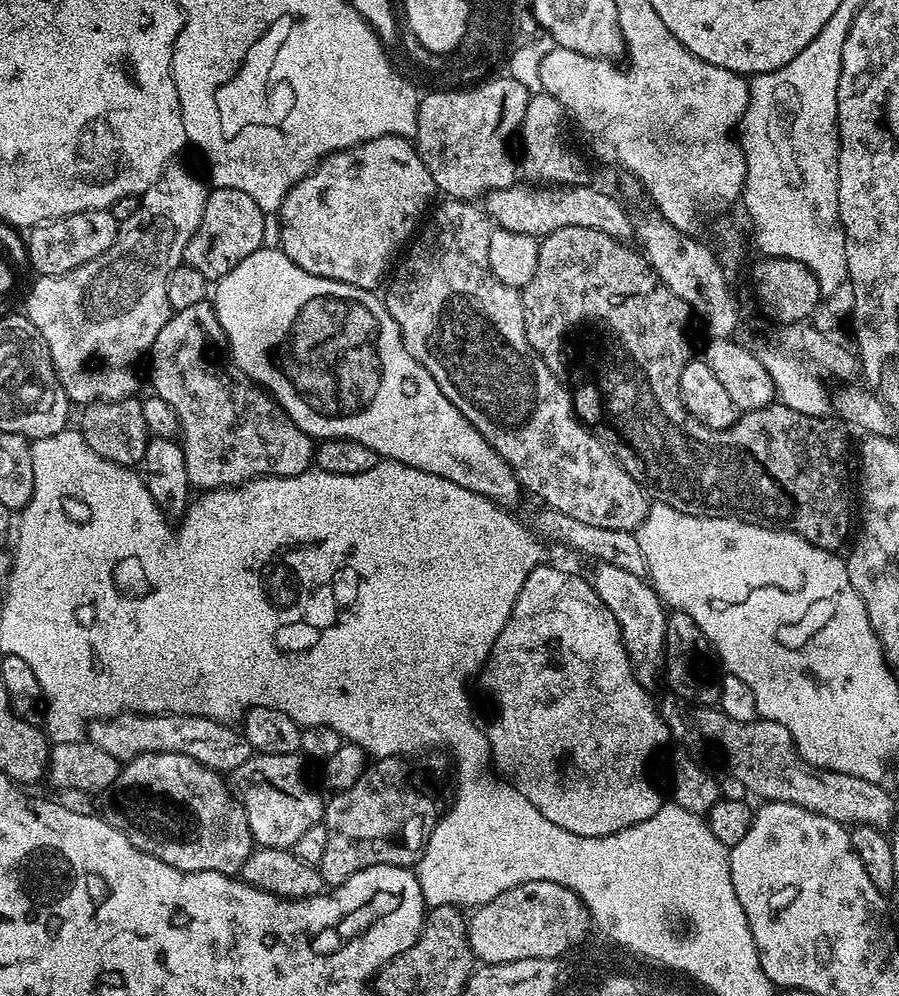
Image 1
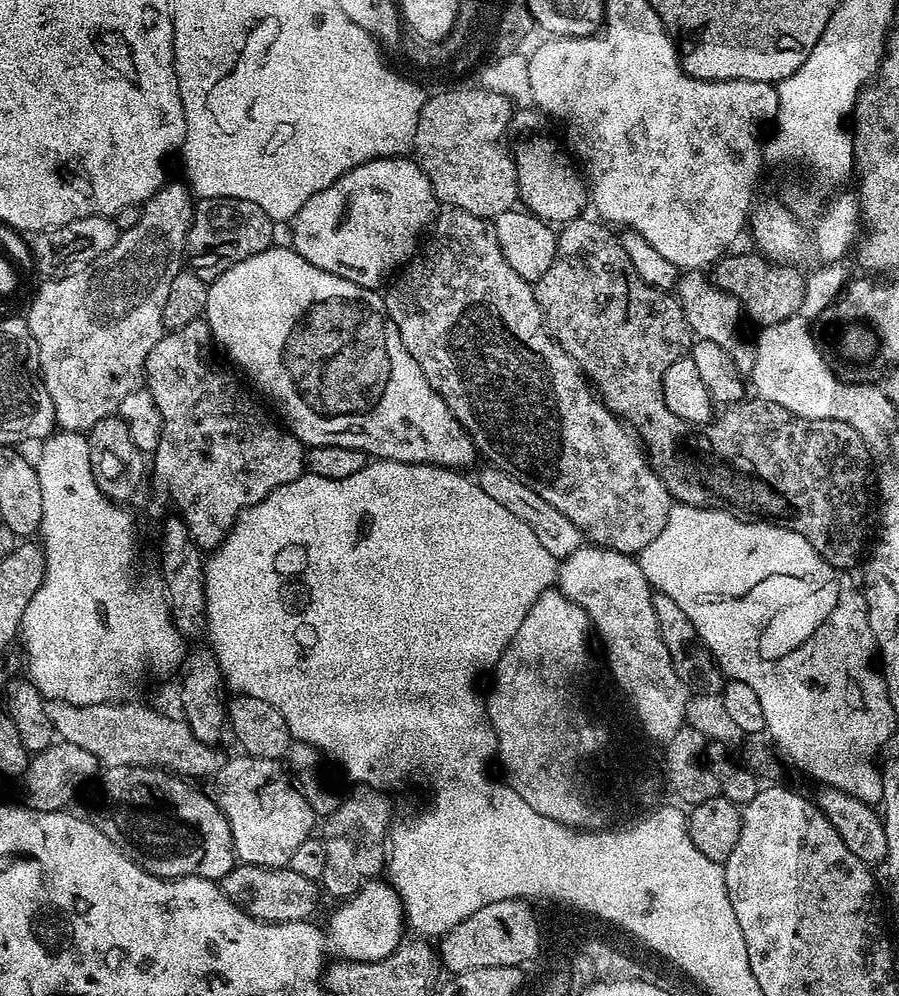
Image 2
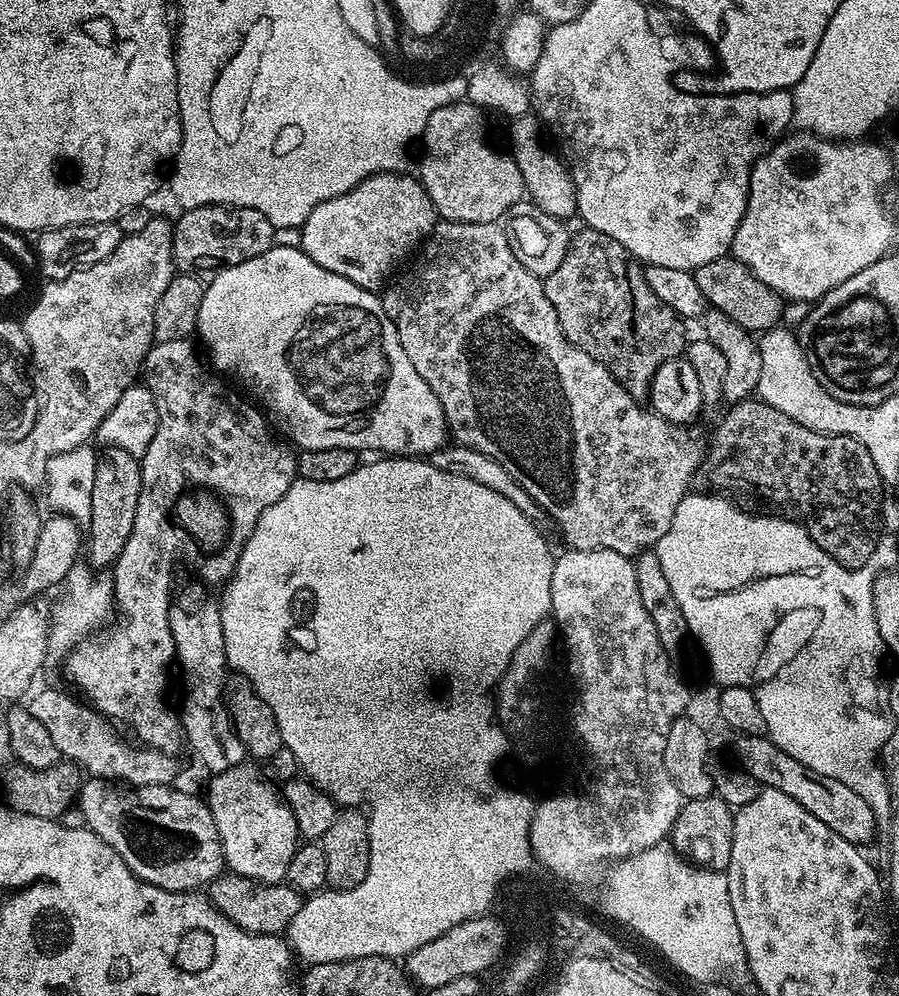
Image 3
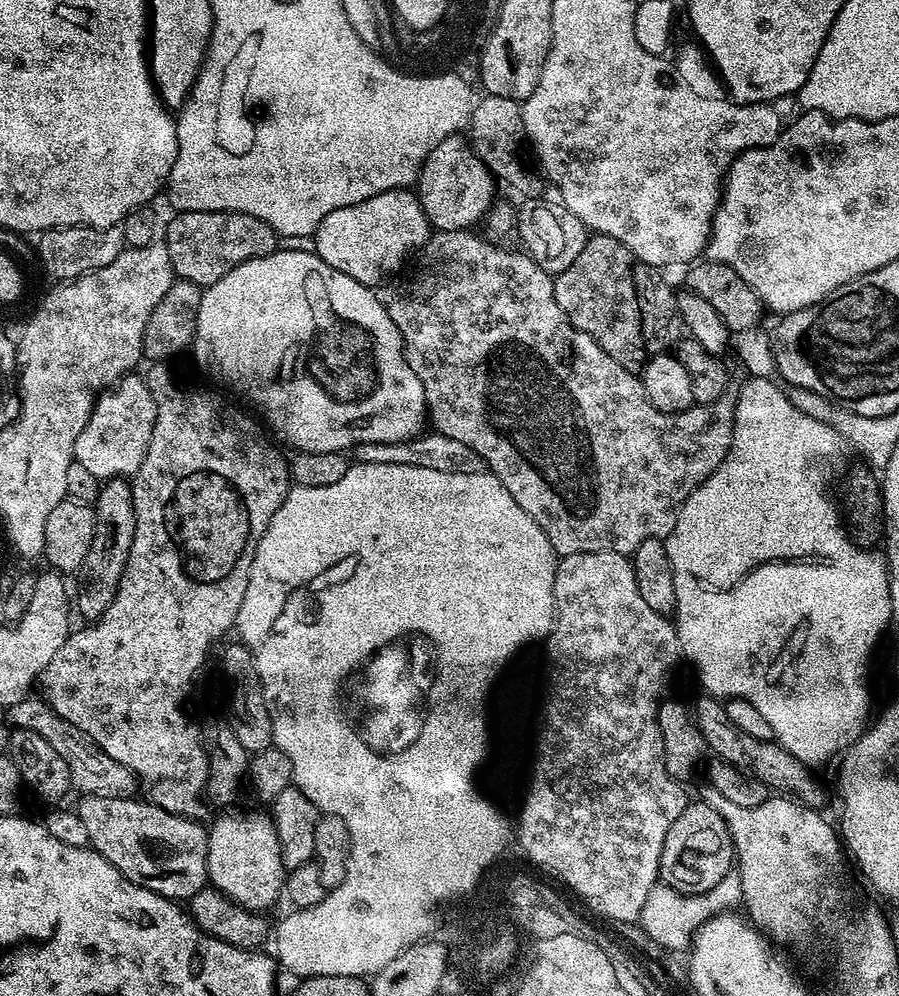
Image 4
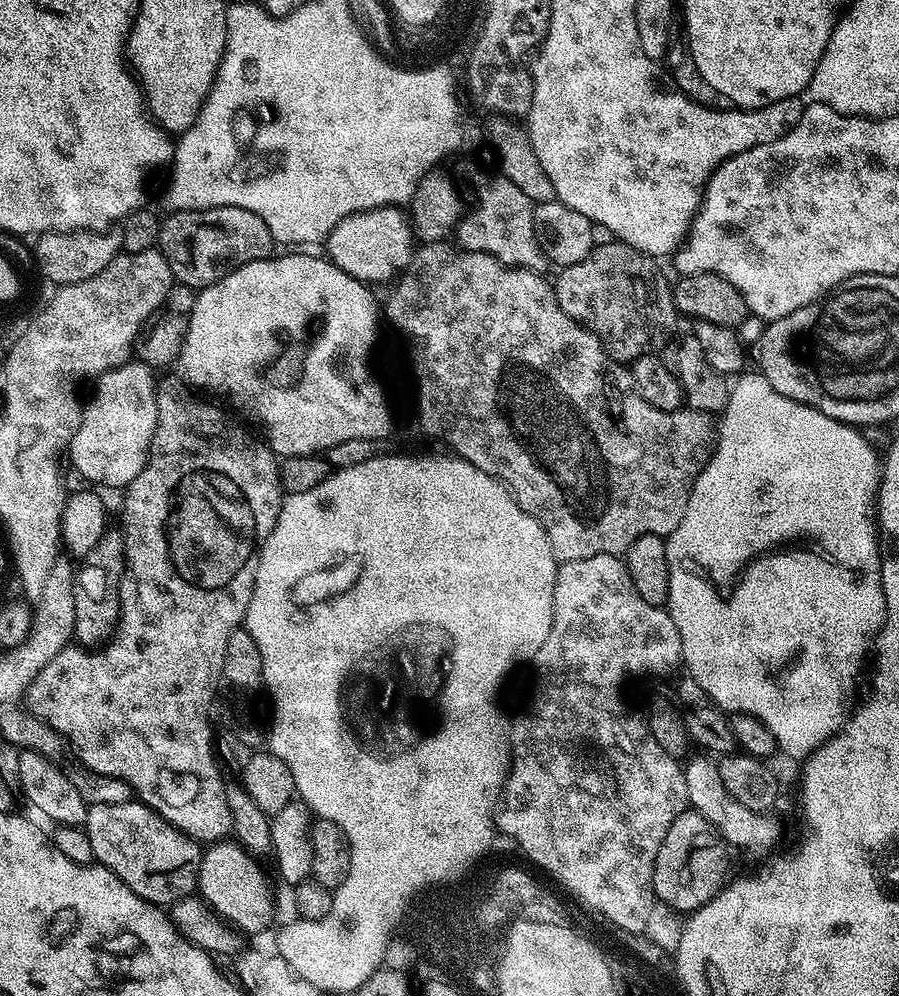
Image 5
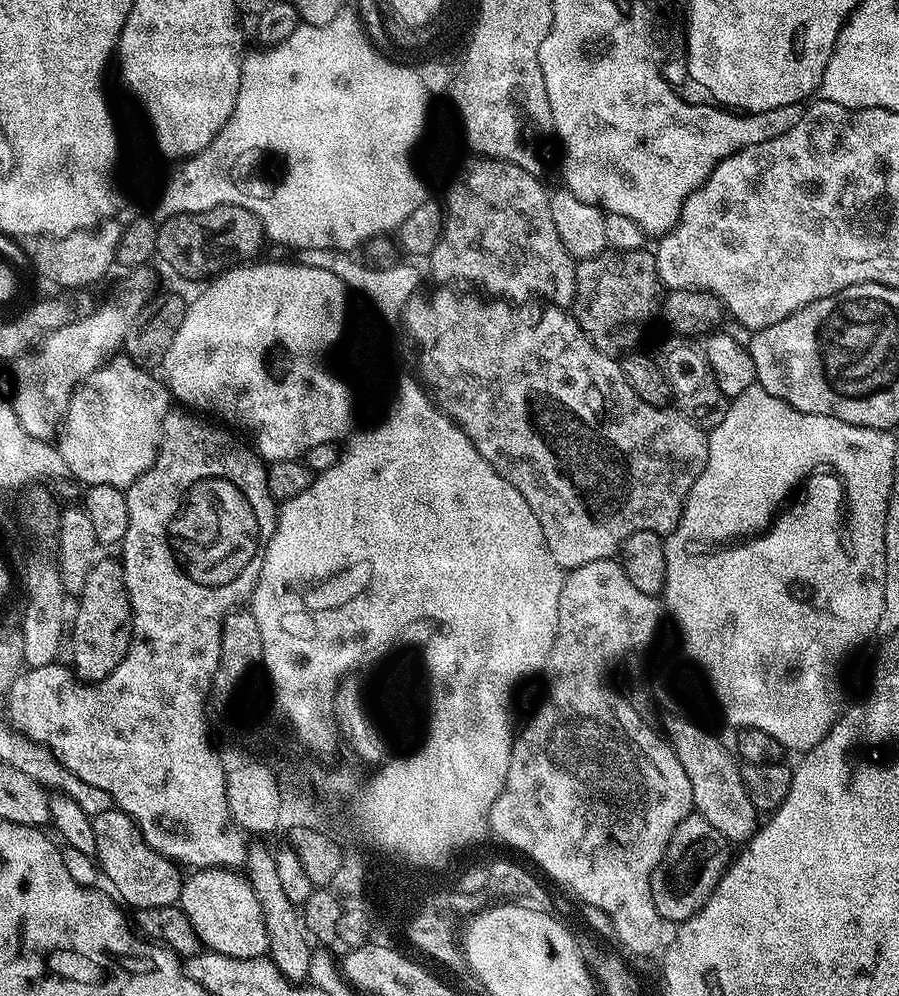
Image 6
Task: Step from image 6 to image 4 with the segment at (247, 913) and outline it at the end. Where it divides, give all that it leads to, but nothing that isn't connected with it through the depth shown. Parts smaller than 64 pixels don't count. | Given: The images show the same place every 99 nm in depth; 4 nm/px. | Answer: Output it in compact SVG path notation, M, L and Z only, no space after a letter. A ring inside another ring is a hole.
M228 812L218 817L208 828L206 863L207 883L251 912L267 913L267 908L274 907L276 899L281 899L286 869L271 815Z

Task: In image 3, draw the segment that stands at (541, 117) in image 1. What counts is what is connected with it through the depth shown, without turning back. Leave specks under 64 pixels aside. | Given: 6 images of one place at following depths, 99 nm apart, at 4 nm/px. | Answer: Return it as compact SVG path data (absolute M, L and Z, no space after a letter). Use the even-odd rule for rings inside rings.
M527 114L524 116L519 116L516 119L513 119L511 121L511 128L510 128L510 140L512 142L512 150L510 150L511 157L517 164L522 176L523 176L523 184L524 184L524 189L525 193L527 194L527 197L531 198L531 200L535 203L533 204L539 211L546 213L548 216L552 216L556 219L563 219L563 220L568 220L570 219L569 217L572 215L574 216L577 211L576 211L576 206L577 206L577 196L576 196L576 187L573 184L572 176L568 172L568 167L567 165L561 160L561 157L555 152L554 153L550 152L543 144L542 142L542 136L540 134L540 128L542 132L542 124L541 121L532 114Z

